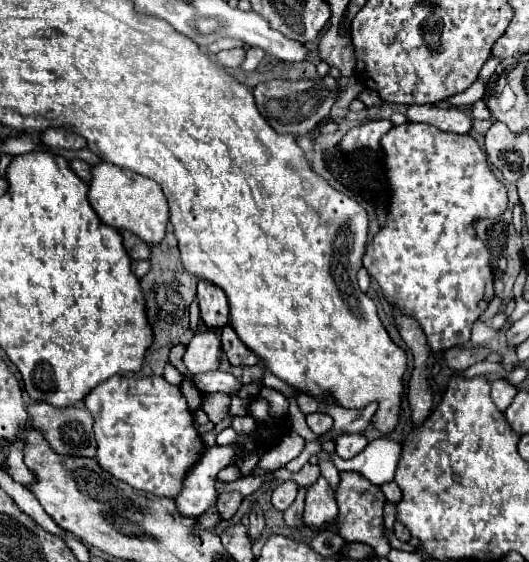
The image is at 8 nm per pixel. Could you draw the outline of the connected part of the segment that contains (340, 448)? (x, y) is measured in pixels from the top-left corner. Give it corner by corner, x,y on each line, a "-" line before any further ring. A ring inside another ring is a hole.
339,433
339,435
333,435
331,441
335,443
335,453
337,453
341,459
351,459
351,457
355,457
355,455
361,453
361,451
365,449
365,445
369,443
363,433

